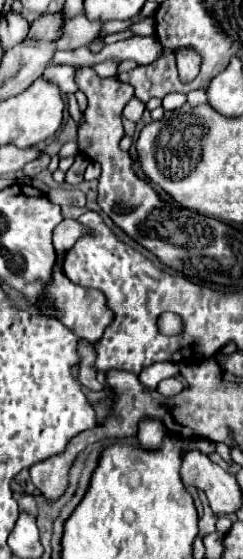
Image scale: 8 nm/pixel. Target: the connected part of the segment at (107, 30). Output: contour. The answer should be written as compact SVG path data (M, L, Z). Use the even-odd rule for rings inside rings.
M129 20L127 22L103 22L101 24L101 32L99 32L99 40L103 40L107 34L113 34L113 32L119 32L119 30L127 30L129 26Z

